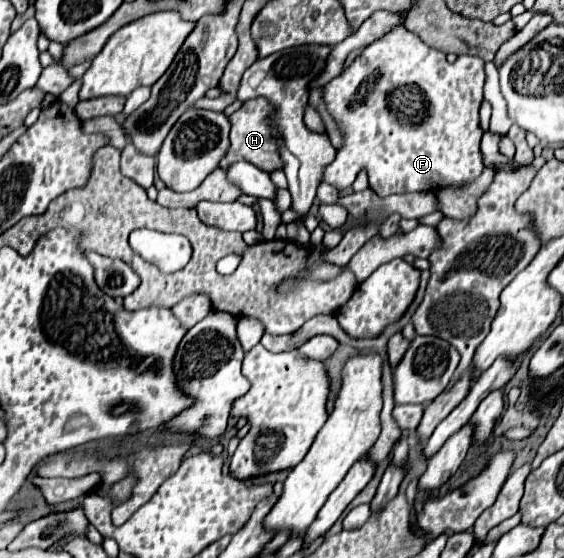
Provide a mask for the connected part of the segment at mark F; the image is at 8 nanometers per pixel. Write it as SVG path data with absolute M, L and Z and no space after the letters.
M396 27L392 29L388 35L384 35L382 39L374 41L372 45L368 45L362 55L342 73L338 75L336 79L332 79L326 87L324 87L324 99L326 99L326 105L328 105L328 111L334 115L334 119L338 121L340 129L342 129L342 135L344 135L344 147L338 151L336 159L332 165L326 167L324 171L324 181L338 187L340 191L350 187L354 183L354 179L358 177L360 171L366 171L368 173L368 183L370 183L370 189L378 195L378 197L388 197L392 193L416 193L416 191L436 191L436 189L442 189L446 185L466 185L470 183L472 179L476 179L484 165L482 165L482 155L480 155L480 139L482 139L482 129L480 129L480 117L478 117L478 111L480 111L480 105L484 101L484 93L482 93L482 87L484 87L484 81L486 81L486 73L484 73L484 61L478 59L478 57L472 57L472 55L462 55L454 61L454 65L450 65L446 61L446 53L438 51L438 49L432 49L428 47L426 43L422 43L418 39L418 35L410 33L408 29L404 27Z

